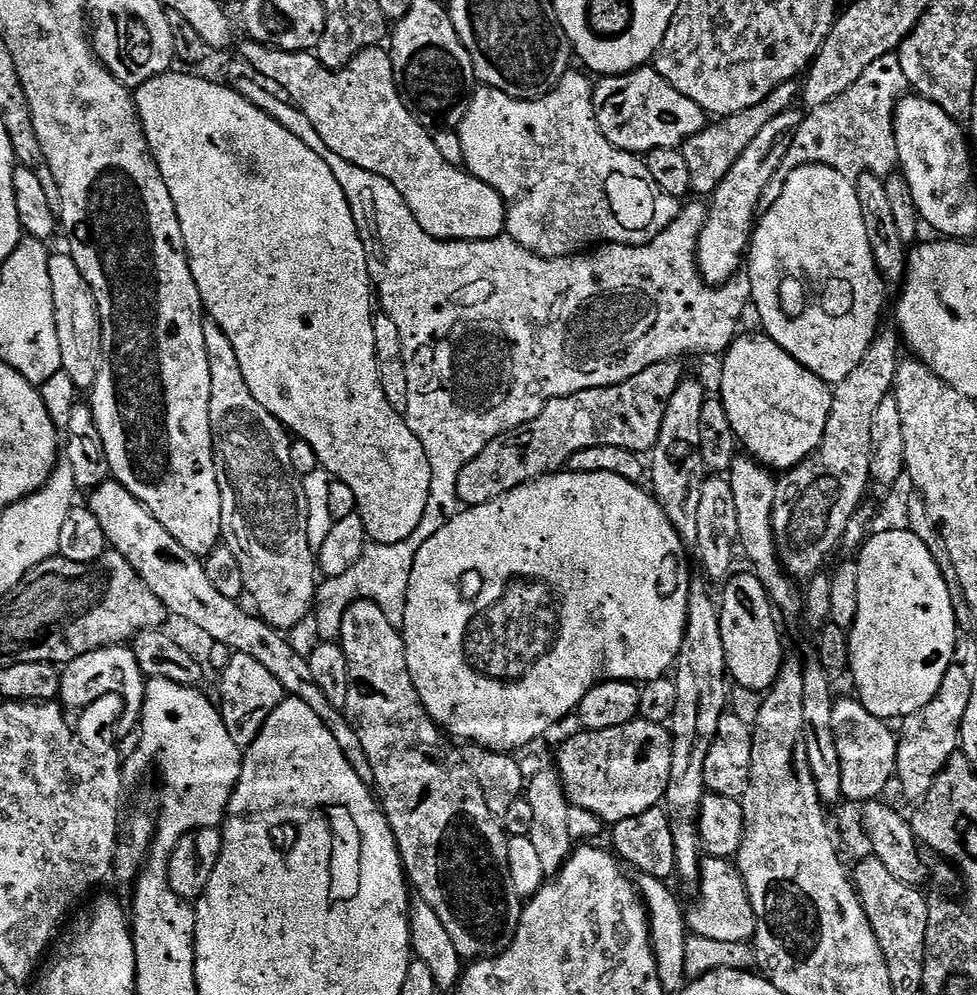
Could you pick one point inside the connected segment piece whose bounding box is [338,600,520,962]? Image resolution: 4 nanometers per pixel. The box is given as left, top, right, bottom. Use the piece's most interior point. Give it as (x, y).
(455, 853)

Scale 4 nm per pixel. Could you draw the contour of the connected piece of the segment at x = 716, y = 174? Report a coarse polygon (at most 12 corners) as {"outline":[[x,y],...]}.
{"outline":[[765,102],[713,119],[682,153],[691,191],[714,193],[762,126]]}

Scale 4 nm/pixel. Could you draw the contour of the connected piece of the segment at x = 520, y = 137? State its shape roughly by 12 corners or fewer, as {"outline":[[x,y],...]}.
{"outline":[[593,81],[477,87],[463,167],[536,256],[635,244],[645,165],[596,125]]}

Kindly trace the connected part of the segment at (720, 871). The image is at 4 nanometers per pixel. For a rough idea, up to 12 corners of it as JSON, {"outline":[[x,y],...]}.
{"outline":[[731,859],[699,869],[689,929],[749,943],[757,922],[744,875]]}

